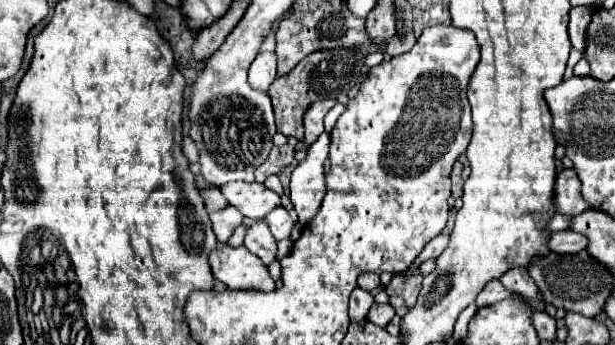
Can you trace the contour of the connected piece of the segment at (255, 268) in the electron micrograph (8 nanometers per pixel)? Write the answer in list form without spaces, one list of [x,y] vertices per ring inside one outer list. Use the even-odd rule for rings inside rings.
[[[218,244],[218,248],[210,254],[210,266],[214,278],[224,282],[230,290],[234,288],[250,288],[272,292],[274,280],[268,272],[268,266],[244,246],[230,248],[226,244]]]

